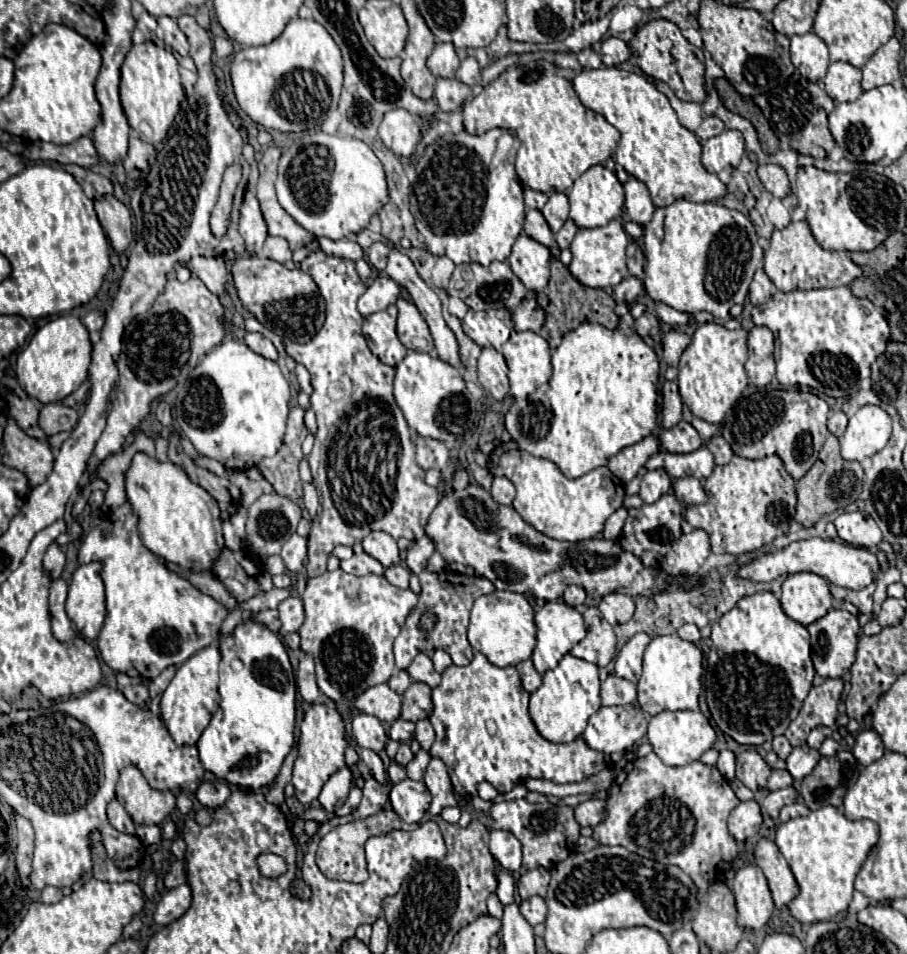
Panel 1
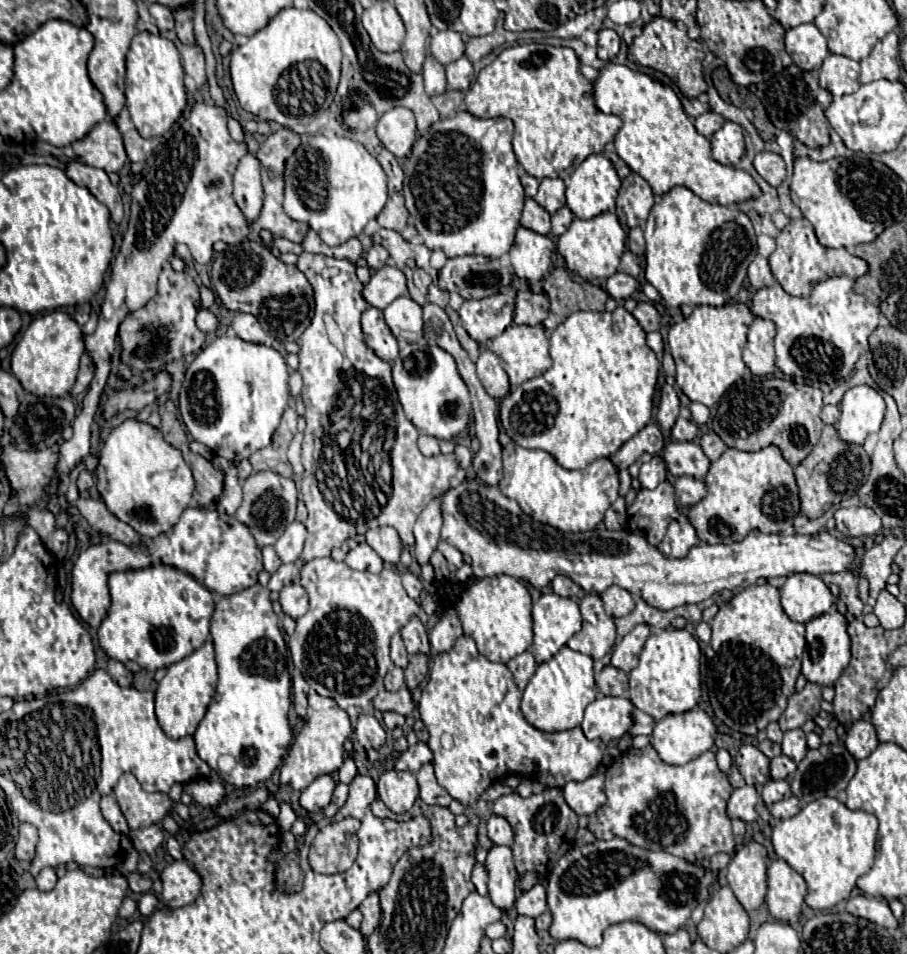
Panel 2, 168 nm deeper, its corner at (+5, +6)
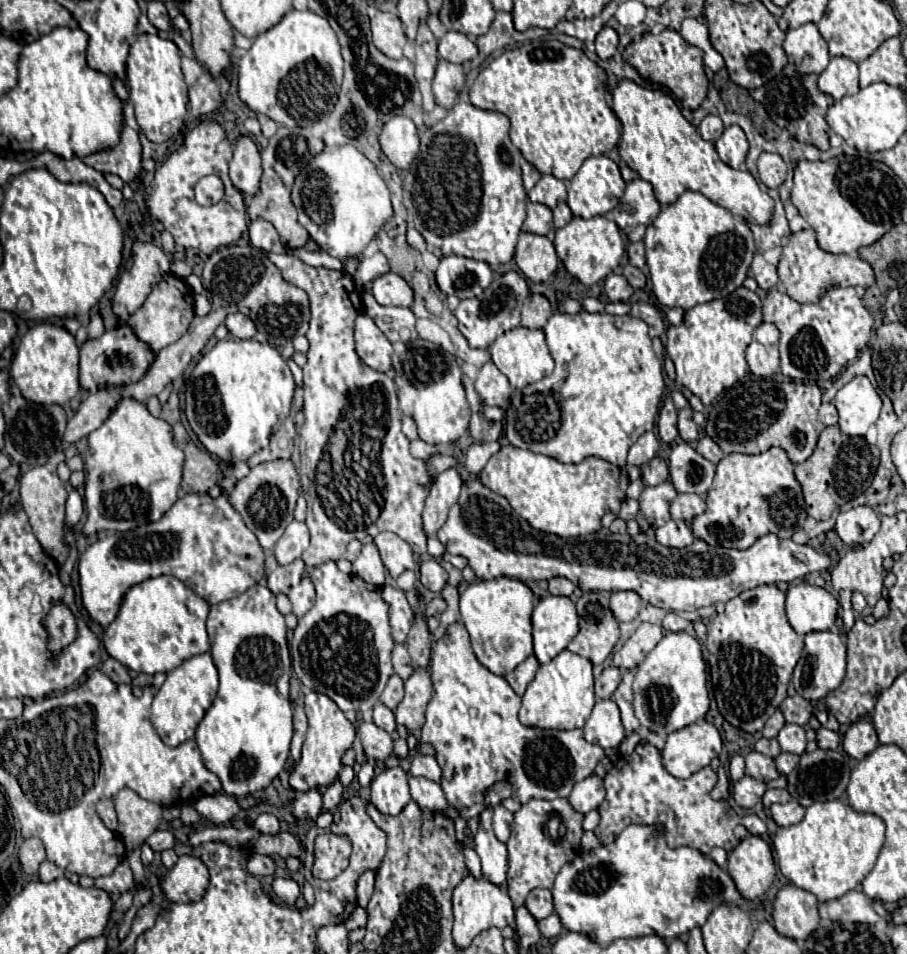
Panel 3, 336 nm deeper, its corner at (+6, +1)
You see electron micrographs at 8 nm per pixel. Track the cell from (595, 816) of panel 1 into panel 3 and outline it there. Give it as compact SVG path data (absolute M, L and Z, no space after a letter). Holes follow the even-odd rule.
M589 776L585 778L583 782L579 782L571 796L569 796L569 802L571 806L581 812L581 814L587 814L591 810L595 810L605 798L605 788L603 788L603 780L599 776Z

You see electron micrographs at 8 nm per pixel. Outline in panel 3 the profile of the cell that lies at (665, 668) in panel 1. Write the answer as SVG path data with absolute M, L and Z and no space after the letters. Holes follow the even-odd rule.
M665 632L637 670L633 682L633 710L643 728L661 736L681 730L707 714L707 666L697 638L687 632Z

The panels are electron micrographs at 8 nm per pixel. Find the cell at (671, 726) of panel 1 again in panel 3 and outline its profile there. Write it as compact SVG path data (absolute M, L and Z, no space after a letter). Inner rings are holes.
M701 718L699 722L669 734L661 756L669 774L675 778L689 778L703 766L709 766L719 752L721 736L717 728Z

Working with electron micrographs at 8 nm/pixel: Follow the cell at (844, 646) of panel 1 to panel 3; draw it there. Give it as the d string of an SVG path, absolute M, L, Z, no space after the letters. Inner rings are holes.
M827 630L827 632L809 632L805 636L805 656L797 662L793 670L791 684L797 690L799 696L817 702L823 700L839 682L843 680L845 674L845 642L839 636L837 630Z

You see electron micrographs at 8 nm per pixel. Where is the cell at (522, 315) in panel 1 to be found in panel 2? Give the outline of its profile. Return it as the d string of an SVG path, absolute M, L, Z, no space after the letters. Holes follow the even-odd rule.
M518 291L514 323L518 325L540 325L548 317L548 299L532 291Z

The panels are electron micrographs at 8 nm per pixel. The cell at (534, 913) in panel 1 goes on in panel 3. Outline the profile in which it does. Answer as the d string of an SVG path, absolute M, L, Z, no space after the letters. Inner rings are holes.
M543 888L531 890L531 894L529 894L527 900L525 900L525 906L527 906L527 910L529 910L537 920L543 920L543 918L547 918L547 916L551 916L551 914L555 912L551 892L549 892L549 890L543 890Z

